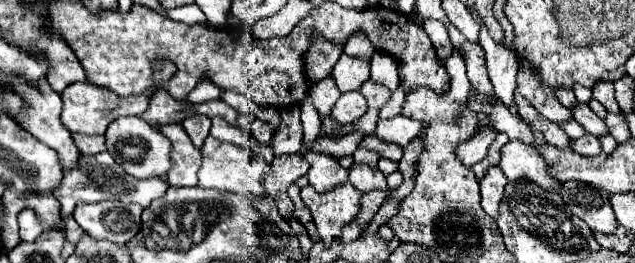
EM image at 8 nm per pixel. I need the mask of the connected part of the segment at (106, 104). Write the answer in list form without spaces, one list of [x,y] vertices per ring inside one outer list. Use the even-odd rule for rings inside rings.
[[[89,82],[69,84],[69,86],[63,90],[61,100],[63,100],[61,122],[65,124],[67,130],[71,130],[71,132],[81,132],[81,134],[105,134],[107,126],[109,126],[115,118],[119,118],[119,116],[133,116],[133,114],[139,116],[139,114],[145,112],[147,102],[149,102],[149,98],[147,98],[145,94],[121,98],[121,96],[113,94],[111,90],[93,86],[93,84],[89,84]]]

